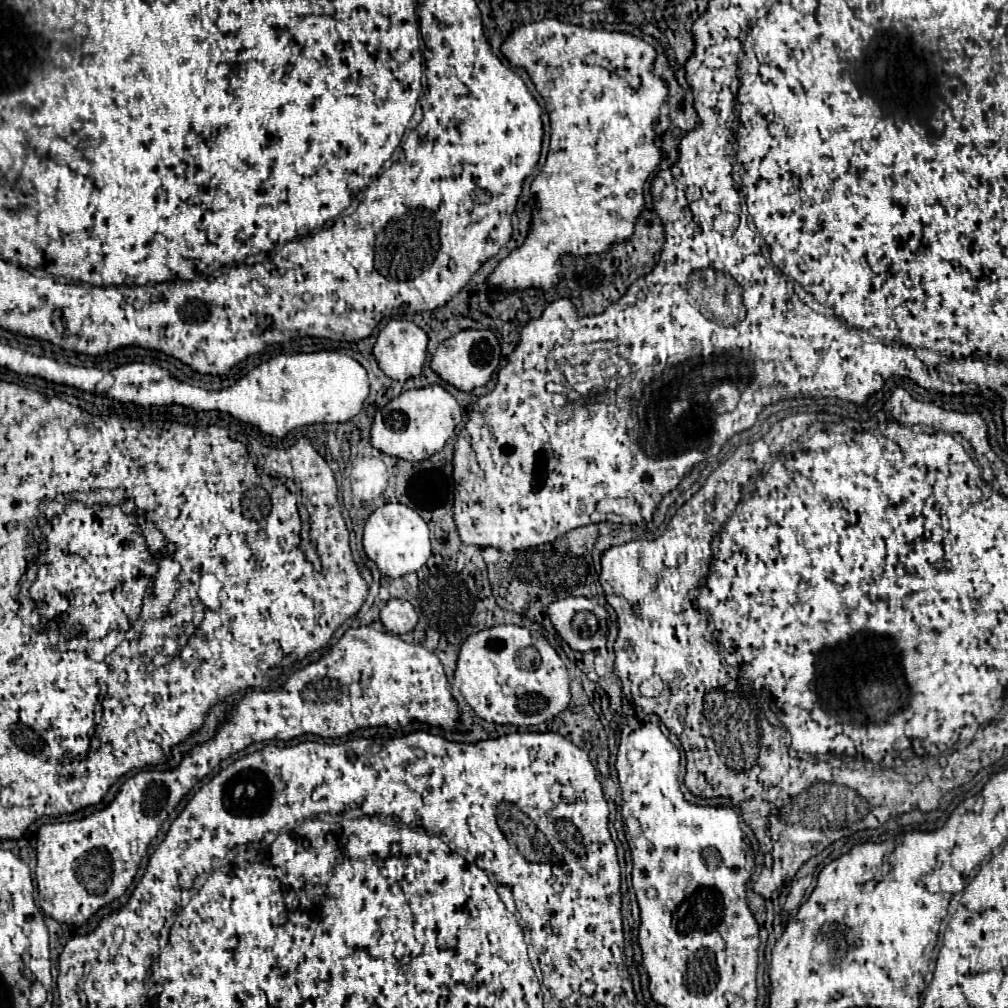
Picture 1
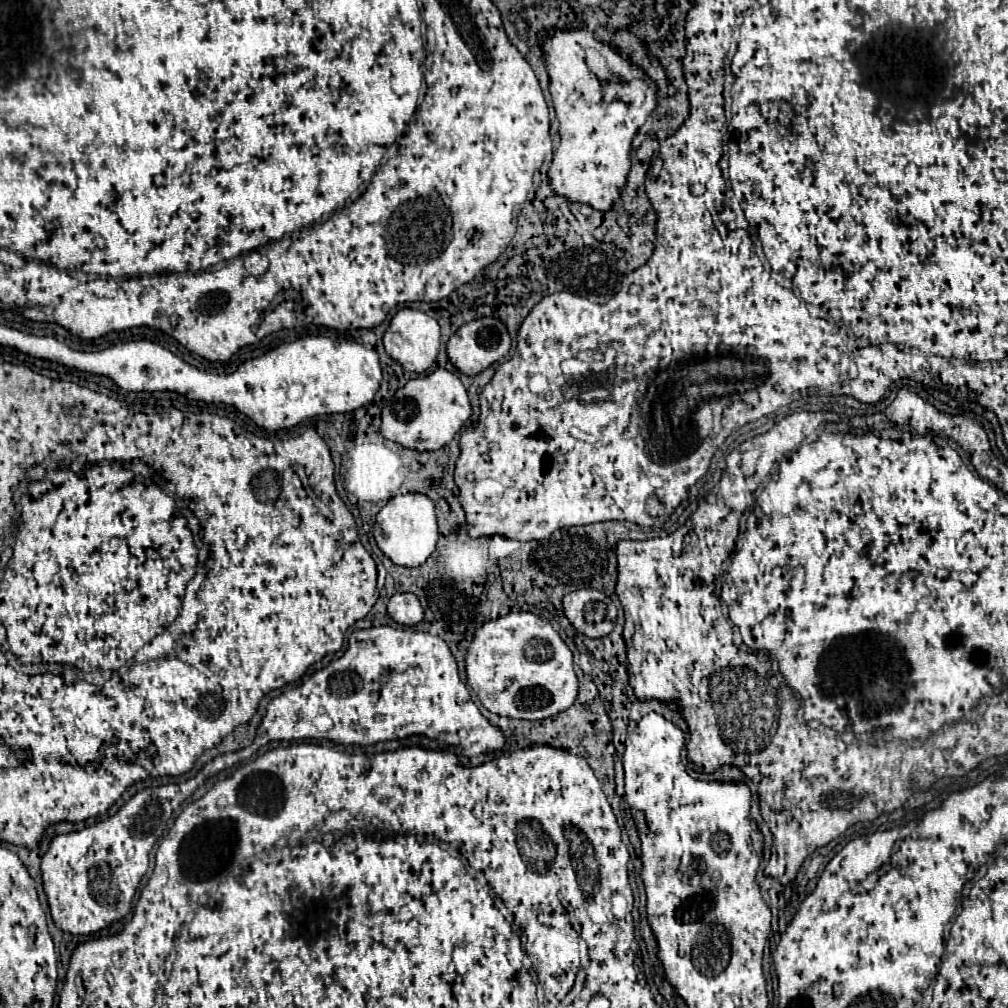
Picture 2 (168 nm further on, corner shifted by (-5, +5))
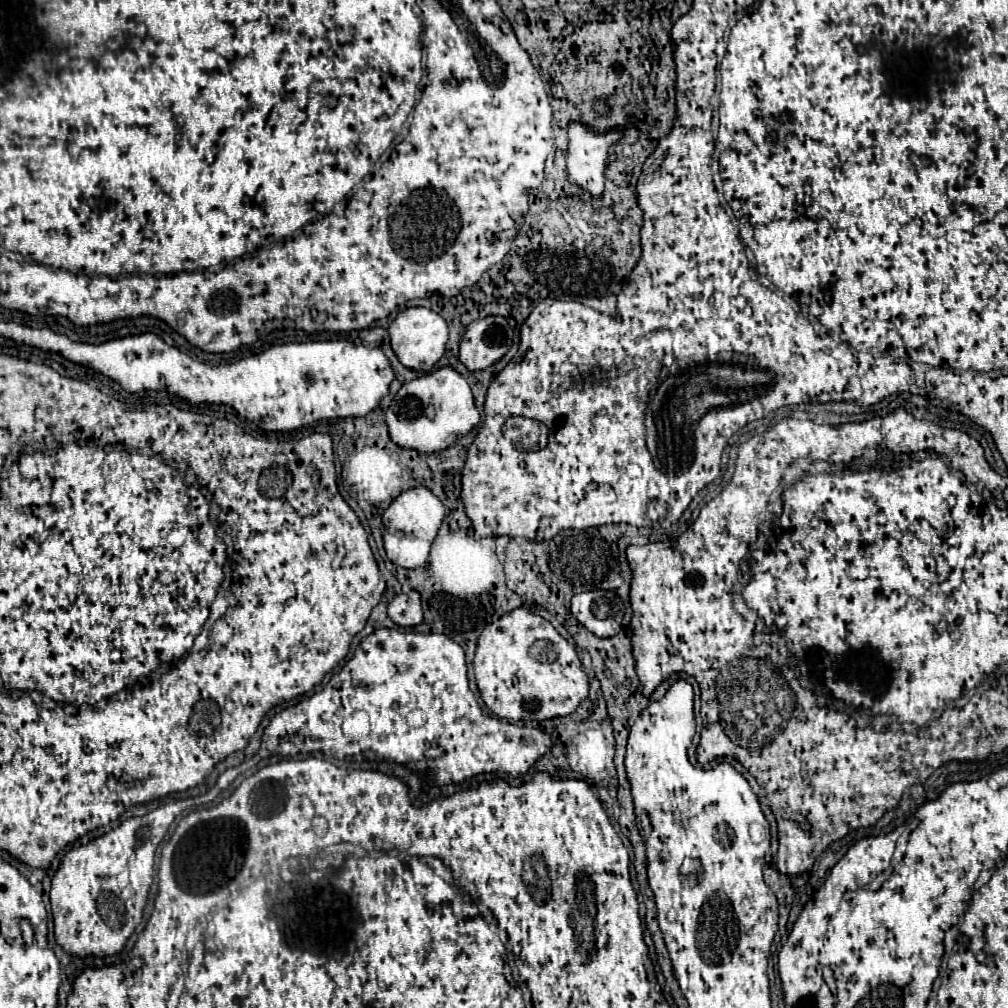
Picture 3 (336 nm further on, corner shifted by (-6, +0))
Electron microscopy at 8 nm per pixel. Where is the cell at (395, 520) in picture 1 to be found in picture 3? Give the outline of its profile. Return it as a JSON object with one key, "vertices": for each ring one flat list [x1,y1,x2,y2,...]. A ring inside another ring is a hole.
{"vertices":[[414,487,404,491,398,499,392,501,392,505,382,515,384,521,382,539,384,539,384,549,388,559,396,567,404,567,404,569,422,567,428,559,428,551,440,529,442,517,444,517,444,505,432,491,428,491,426,487]]}

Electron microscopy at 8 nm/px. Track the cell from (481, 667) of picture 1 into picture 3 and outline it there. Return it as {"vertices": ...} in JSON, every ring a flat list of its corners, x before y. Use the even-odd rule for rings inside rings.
{"vertices":[[526,609,502,615,480,633,474,675,480,697,490,713,512,723,570,715,586,699,590,685,576,649,546,619]]}

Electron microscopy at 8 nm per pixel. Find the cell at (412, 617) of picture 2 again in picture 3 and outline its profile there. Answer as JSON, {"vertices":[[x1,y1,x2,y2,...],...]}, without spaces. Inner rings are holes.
{"vertices":[[416,591,400,593,388,603,390,619,400,627,414,627,422,623,422,607,420,595]]}

